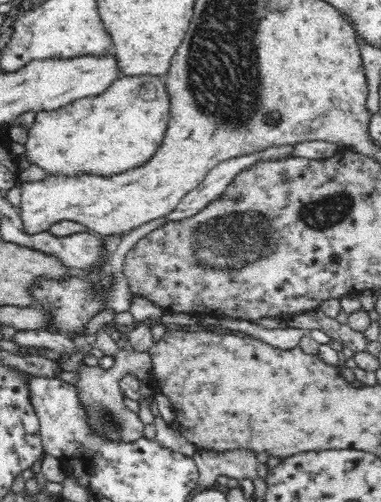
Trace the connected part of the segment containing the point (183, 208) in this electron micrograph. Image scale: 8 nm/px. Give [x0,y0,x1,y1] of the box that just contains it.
[163,146,294,224]

